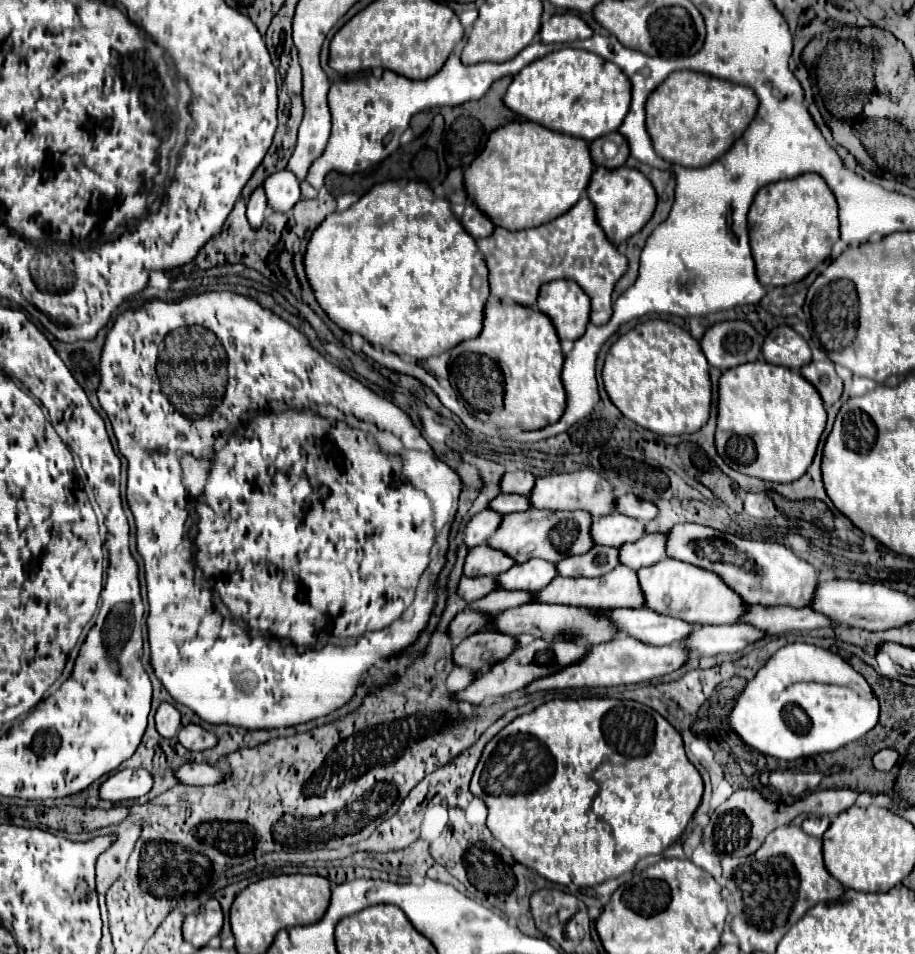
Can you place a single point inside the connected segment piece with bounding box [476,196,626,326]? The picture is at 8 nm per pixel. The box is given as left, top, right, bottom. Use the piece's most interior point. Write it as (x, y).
(571, 247)

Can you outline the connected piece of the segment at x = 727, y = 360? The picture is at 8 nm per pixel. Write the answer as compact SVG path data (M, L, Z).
M742 320L714 324L702 336L700 346L708 362L720 370L728 370L760 358L756 330Z

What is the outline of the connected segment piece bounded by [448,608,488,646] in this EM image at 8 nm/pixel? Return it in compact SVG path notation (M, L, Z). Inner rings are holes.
M470 608L458 612L448 628L448 636L452 640L452 646L462 642L468 634L474 634L476 630L484 630L486 626L488 626L488 616L478 614L476 610L470 610Z

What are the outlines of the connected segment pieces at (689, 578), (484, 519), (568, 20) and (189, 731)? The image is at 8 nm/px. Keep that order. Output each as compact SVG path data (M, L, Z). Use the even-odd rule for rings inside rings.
M662 558L652 566L644 566L638 572L638 584L644 596L644 606L678 620L684 620L692 626L698 624L734 624L738 614L744 612L744 602L738 594L734 594L722 578L708 570L700 570L692 564Z
M482 510L474 518L470 518L470 522L464 528L466 548L484 544L488 540L488 534L492 534L492 530L496 530L496 526L500 526L500 518L502 518L502 514L496 514L494 510Z
M554 14L548 22L542 24L540 28L540 40L544 44L552 42L574 42L574 40L584 40L592 34L590 26L580 20L574 14Z
M186 724L180 728L178 732L178 740L184 748L188 750L206 750L206 748L212 748L216 746L216 736L204 728L200 728L198 724Z

